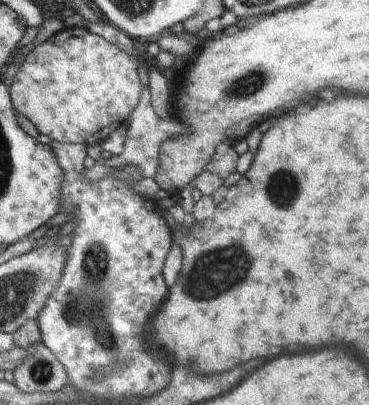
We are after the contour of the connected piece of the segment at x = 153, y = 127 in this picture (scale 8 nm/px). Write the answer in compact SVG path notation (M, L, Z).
M145 86L140 107L132 116L125 153L116 160L116 163L125 167L139 167L143 178L157 177L161 171L163 143L172 138L171 134L159 129L161 119L153 104L152 90Z

